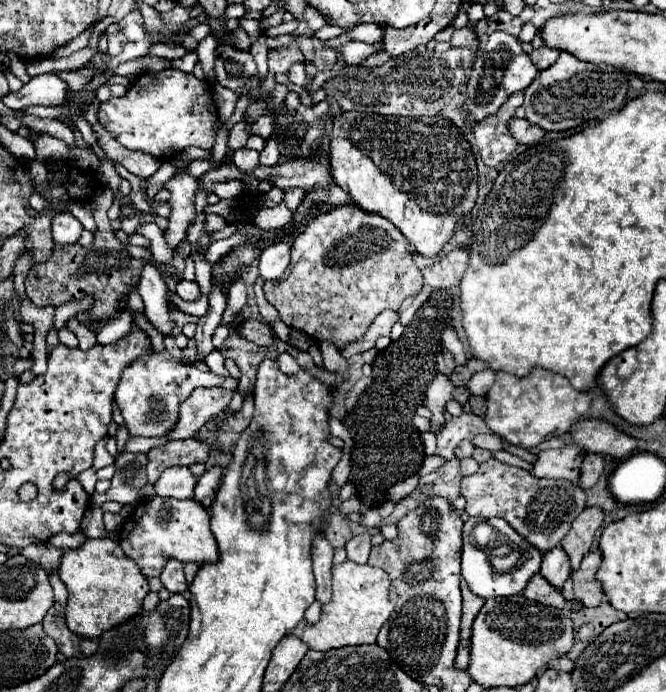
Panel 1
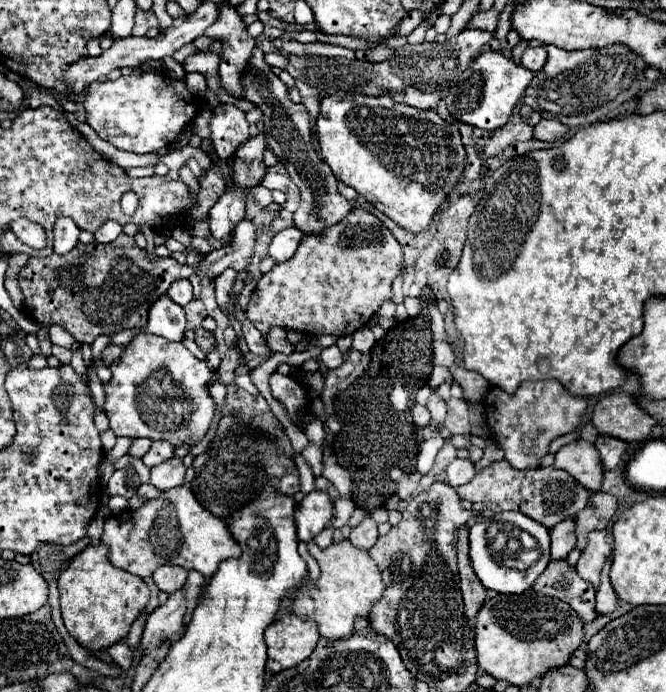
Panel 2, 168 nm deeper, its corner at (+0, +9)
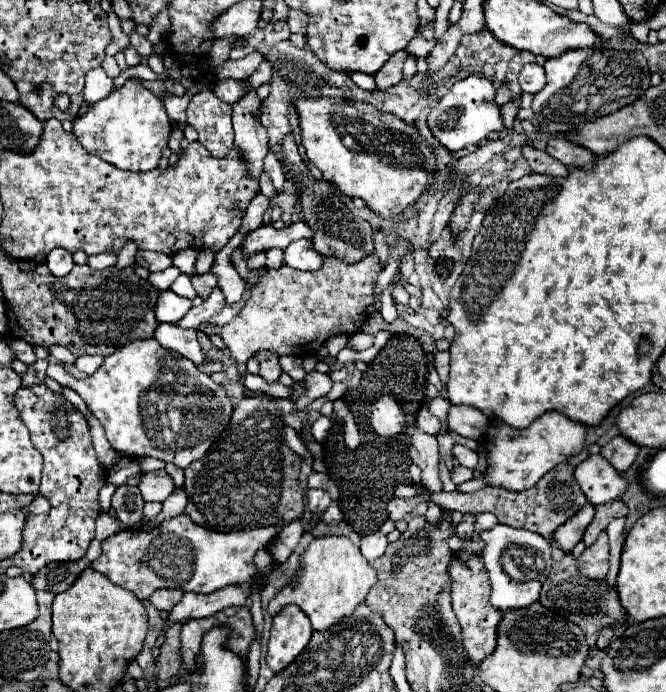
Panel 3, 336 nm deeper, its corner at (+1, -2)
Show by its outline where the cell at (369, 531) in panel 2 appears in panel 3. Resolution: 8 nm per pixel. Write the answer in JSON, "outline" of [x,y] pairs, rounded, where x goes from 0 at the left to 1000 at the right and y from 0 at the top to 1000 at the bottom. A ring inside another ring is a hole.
{"outline":[[[560,769],[560,772],[551,772],[551,775],[542,775],[539,780],[539,795],[542,801],[557,812],[557,809],[566,809],[569,803],[575,803],[578,792],[581,792],[581,777],[575,769]]]}

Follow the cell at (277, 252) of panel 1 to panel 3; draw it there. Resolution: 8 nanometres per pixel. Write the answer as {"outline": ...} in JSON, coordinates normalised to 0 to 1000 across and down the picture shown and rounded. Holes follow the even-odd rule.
{"outline":[[[467,347],[437,350],[428,361],[428,382],[446,390],[476,390],[482,387],[482,367],[473,364]]]}

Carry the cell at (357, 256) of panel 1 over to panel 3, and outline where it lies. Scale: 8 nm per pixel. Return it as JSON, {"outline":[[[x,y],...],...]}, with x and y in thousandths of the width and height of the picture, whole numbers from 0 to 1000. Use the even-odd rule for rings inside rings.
{"outline":[[[554,367],[530,382],[512,373],[485,370],[485,384],[473,393],[440,390],[428,382],[416,390],[392,387],[389,393],[392,393],[389,408],[377,416],[377,428],[368,436],[359,457],[332,474],[332,488],[344,503],[344,512],[353,520],[353,526],[371,523],[386,506],[407,506],[416,514],[422,512],[455,514],[455,509],[458,514],[464,512],[470,514],[497,486],[512,486],[512,483],[527,486],[536,477],[542,477],[542,471],[551,465],[551,451],[554,442],[560,439],[560,410],[566,399],[575,393],[575,382],[563,367]]]}

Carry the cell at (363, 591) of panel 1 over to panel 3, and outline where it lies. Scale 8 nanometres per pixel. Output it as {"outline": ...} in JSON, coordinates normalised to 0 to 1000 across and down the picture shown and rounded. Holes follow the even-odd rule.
{"outline":[[[518,775],[473,777],[452,803],[452,827],[443,844],[428,847],[401,876],[407,890],[416,890],[428,876],[449,876],[479,913],[494,910],[515,893],[527,890],[539,873],[548,870],[554,853],[563,847],[566,829],[557,815],[542,803],[539,792]]]}

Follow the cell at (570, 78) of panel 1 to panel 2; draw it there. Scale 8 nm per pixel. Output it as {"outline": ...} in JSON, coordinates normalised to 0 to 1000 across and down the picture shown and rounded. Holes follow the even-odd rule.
{"outline":[[[823,65],[820,71],[820,94],[802,108],[784,143],[787,152],[796,152],[817,172],[835,172],[853,184],[889,181],[937,146],[955,140],[964,129],[970,91],[940,65],[916,65],[904,71],[874,74],[850,74]]]}

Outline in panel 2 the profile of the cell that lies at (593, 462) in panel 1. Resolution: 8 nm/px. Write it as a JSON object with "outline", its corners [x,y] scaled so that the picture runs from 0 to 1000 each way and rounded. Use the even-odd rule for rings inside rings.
{"outline":[[[901,629],[892,640],[901,652],[901,660],[904,660],[904,669],[907,669],[907,678],[916,681],[922,678],[931,663],[934,663],[934,655],[940,652],[943,640],[934,637],[934,634],[925,634],[925,632],[916,632],[916,629]]]}

